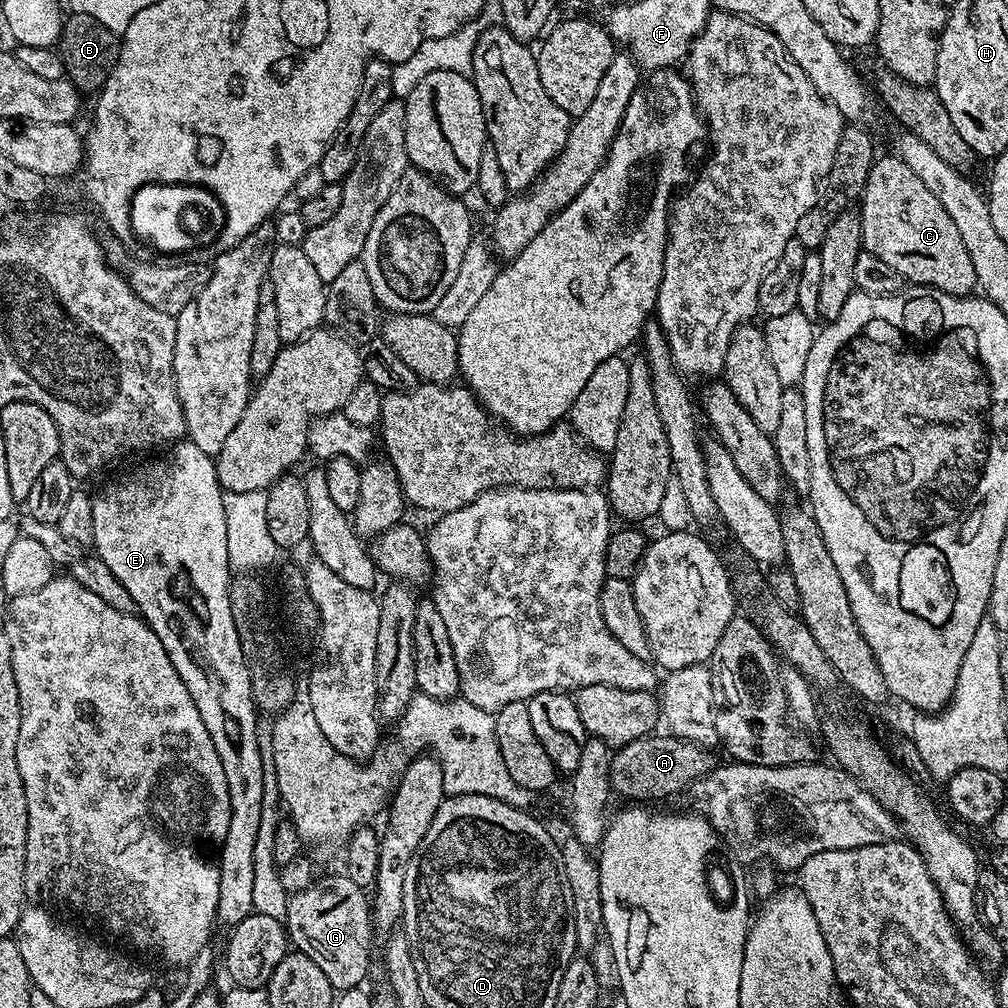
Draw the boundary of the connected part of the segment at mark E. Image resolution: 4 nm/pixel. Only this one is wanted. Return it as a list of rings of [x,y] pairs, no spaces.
[[[187,438],[171,445],[169,452],[172,453],[165,460],[156,460],[92,496],[94,538],[91,547],[95,555],[110,566],[110,574],[126,586],[144,623],[158,634],[158,642],[162,642],[170,662],[174,662],[174,670],[178,670],[178,678],[182,678],[186,690],[190,690],[190,698],[194,698],[194,706],[198,706],[198,714],[210,733],[210,742],[214,742],[214,750],[218,750],[230,790],[230,826],[226,826],[220,851],[216,918],[221,925],[231,926],[242,922],[242,918],[254,910],[254,841],[258,838],[258,822],[262,818],[264,769],[260,753],[261,729],[256,728],[258,709],[252,693],[252,672],[230,610],[230,585],[234,576],[226,554],[225,491],[218,482],[216,461]]]

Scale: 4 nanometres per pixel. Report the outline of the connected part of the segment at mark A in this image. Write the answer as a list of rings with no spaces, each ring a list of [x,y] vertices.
[[[653,734],[643,736],[626,746],[612,752],[612,765],[608,771],[608,783],[611,791],[625,796],[628,802],[648,802],[644,800],[660,800],[663,796],[672,796],[675,792],[683,793],[691,788],[695,780],[702,779],[712,771],[713,753],[707,748],[699,748],[674,735]]]

